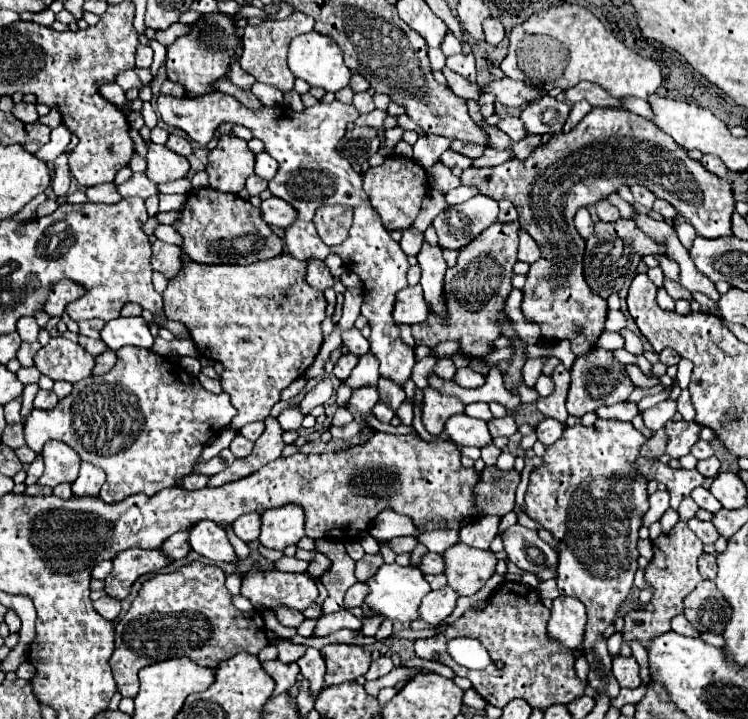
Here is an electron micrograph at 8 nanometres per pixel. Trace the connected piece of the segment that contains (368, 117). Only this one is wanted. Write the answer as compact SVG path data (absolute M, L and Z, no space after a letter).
M373 110L369 114L359 114L359 118L355 120L355 126L371 126L371 128L381 128L383 120L385 120L385 112L383 110Z

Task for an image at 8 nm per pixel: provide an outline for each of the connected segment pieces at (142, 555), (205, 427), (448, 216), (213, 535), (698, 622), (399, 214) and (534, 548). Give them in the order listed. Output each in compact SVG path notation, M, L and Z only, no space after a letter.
M131 548L125 552L119 552L113 558L113 570L105 578L105 592L111 598L123 600L127 598L133 582L147 574L147 572L159 572L165 566L169 566L171 560L161 550L143 550L143 548Z
M125 346L117 350L117 364L113 370L101 376L89 376L73 384L73 392L59 400L53 410L33 410L25 422L25 440L27 446L35 452L41 452L47 440L61 440L69 444L81 460L103 468L107 480L101 488L99 498L107 504L121 502L133 494L153 496L163 488L171 488L179 478L185 478L193 472L193 464L200 456L207 442L215 436L215 430L221 430L235 416L235 406L229 396L207 392L197 376L185 372L179 364L173 366L169 358L163 358L151 350Z
M477 194L463 204L447 206L433 220L439 248L461 250L497 220L497 212L497 202L483 194Z
M203 520L201 524L193 526L189 530L189 544L197 554L213 562L229 562L233 566L239 566L239 558L227 538L227 532L219 524Z
M703 580L687 598L685 598L685 618L701 632L723 634L729 618L731 606L717 590L715 580Z
M387 156L385 162L377 168L369 168L363 174L363 190L369 196L371 206L379 212L383 226L391 230L405 230L407 226L413 224L421 210L421 200L427 192L427 172L423 166L419 166L411 158L399 158L399 156Z
M515 524L499 534L505 544L509 560L525 572L541 572L545 568L557 566L555 550L545 544L535 530Z

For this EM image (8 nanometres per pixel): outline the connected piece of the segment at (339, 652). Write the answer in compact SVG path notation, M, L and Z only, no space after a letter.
M331 643L321 650L326 664L323 688L361 678L371 666L371 650L357 644Z

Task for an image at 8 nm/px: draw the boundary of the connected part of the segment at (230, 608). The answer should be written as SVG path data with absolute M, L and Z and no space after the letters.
M193 562L183 566L177 572L171 574L157 574L155 578L147 580L139 596L133 600L127 614L115 624L115 650L109 658L109 666L113 668L113 678L117 682L117 692L121 696L135 698L139 692L139 678L137 672L149 664L167 660L167 658L179 658L187 656L189 660L197 662L199 666L217 668L223 660L229 660L237 652L251 652L257 654L269 644L265 634L265 622L263 616L257 610L241 612L233 606L231 594L225 588L225 574L217 566L207 566L203 562Z

